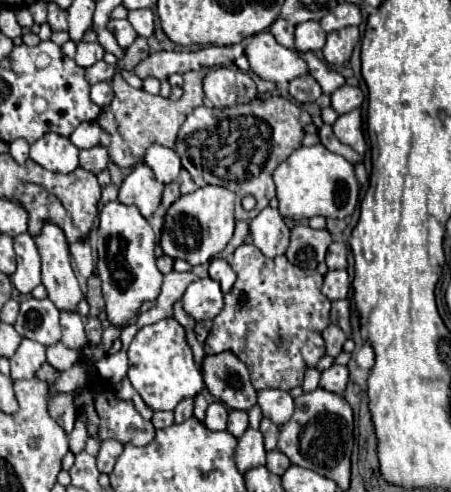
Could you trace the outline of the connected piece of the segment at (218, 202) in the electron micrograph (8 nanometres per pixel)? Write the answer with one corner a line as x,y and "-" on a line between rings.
205,185
189,195
181,195
167,209
165,215
165,225
161,233
163,253
171,259
183,259
193,267
215,259
233,237
233,227
235,227
233,205
235,205
235,195
225,187
215,187
215,185

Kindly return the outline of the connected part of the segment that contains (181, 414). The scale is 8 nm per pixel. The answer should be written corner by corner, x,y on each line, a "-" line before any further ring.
183,399
177,407
175,407
175,423
183,423
185,419
193,417
193,399

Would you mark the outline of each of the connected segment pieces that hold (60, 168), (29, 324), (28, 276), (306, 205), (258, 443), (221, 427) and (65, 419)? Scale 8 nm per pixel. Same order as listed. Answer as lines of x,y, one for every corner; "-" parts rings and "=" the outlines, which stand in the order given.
51,131
31,145
29,157
55,173
71,173
79,167
79,149
69,141
69,137
=
25,297
15,321
15,331
21,337
33,339
45,347
55,345
61,341
59,309
49,299
=
23,233
15,237
15,255
17,271
11,275
11,283
21,295
29,295
41,283
39,253
31,235
=
321,143
293,151
293,155
275,169
273,181
277,187
279,213
293,221
303,221
315,215
345,219
353,213
359,201
359,183
353,165
345,157
325,149
=
247,429
243,437
239,439
237,451
235,451
235,461
239,473
247,473
253,467
265,465
265,447
263,447
263,435
257,429
=
211,403
209,409
207,409
207,417
205,417
205,427
211,429
211,431
225,431
227,427
227,407
223,403
=
67,393
53,395
51,401
49,401
49,413
67,433
71,433
75,417
77,417
77,411
75,411
75,405
73,405
73,397
69,397

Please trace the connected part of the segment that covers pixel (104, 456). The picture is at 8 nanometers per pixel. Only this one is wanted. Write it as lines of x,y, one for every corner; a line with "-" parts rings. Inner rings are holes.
105,439
103,445
101,445
101,451
97,455
97,469
101,473
111,473
115,463
117,463
117,457
121,455
123,451
123,445
117,443
115,439

